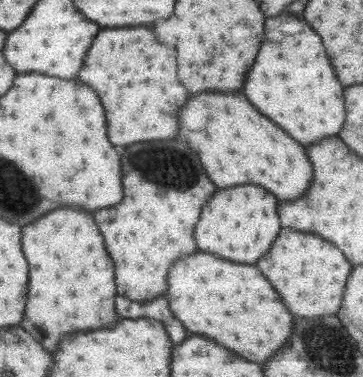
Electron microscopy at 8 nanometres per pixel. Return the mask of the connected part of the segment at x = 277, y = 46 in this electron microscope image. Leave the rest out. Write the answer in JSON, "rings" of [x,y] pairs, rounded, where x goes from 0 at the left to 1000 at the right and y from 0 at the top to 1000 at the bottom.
{"rings":[[[810,42],[738,48],[738,95],[727,95],[727,127],[716,127],[716,149],[705,149],[694,191],[683,191],[672,249],[716,297],[738,297],[760,329],[782,329],[837,387],[942,345],[953,308],[942,228],[893,138],[882,95],[837,53]]]}

